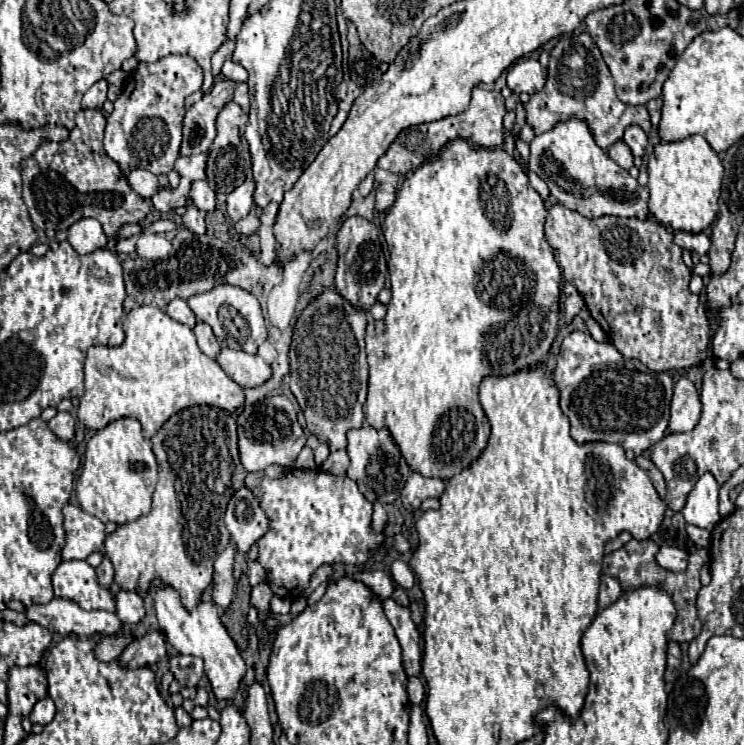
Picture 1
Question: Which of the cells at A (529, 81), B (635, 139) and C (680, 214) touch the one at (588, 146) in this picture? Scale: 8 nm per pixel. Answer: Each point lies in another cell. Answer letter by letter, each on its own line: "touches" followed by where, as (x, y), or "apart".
A: apart
B: apart
C: touches (648, 201)

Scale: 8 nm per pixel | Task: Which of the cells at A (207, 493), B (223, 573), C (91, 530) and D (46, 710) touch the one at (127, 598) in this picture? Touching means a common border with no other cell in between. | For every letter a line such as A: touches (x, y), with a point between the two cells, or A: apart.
A: touches (128, 590)
B: apart
C: apart
D: apart

